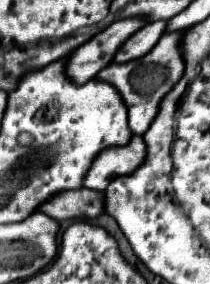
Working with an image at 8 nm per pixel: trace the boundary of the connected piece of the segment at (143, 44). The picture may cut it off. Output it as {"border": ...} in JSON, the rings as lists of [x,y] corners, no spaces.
{"border":[[[148,23],[148,25],[144,25],[140,31],[130,35],[126,39],[126,43],[122,43],[122,47],[116,51],[112,63],[126,63],[126,61],[142,57],[144,53],[148,53],[158,43],[164,29],[166,29],[166,23],[152,23],[152,25]]]}

